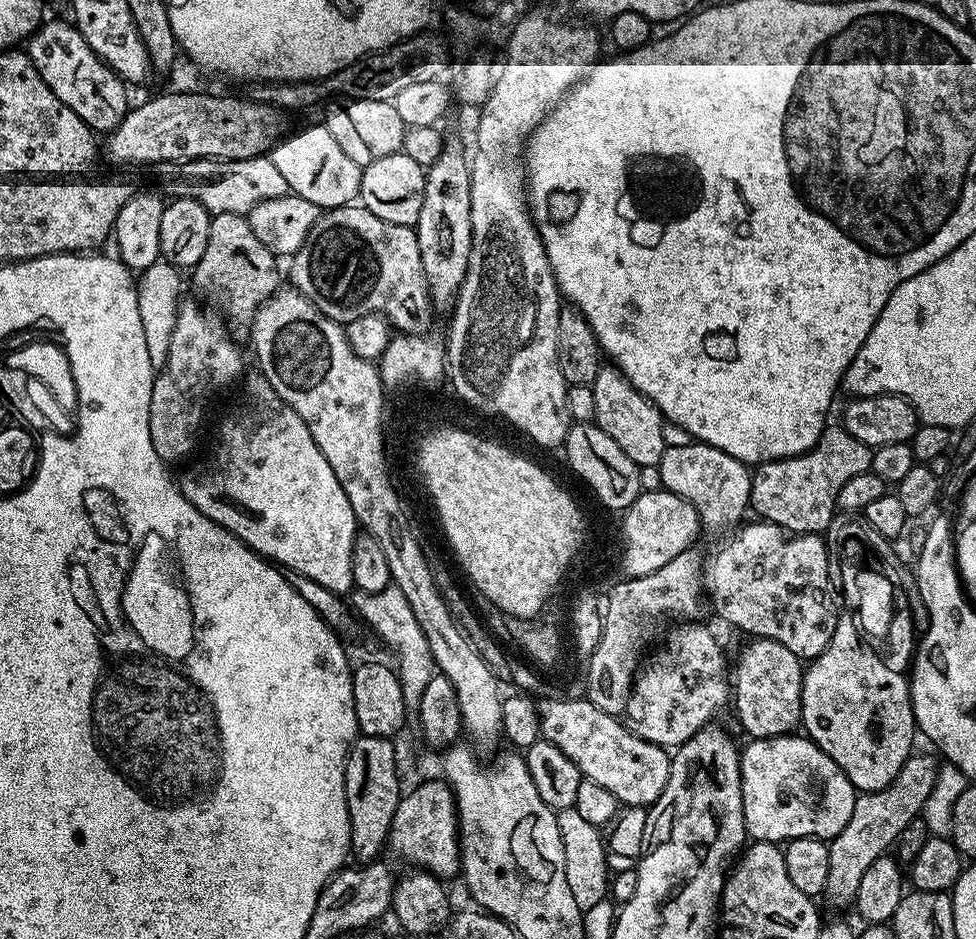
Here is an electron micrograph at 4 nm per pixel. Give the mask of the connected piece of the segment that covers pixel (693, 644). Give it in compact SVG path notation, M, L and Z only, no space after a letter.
M680 622L668 632L668 645L660 648L644 664L641 672L635 673L627 709L627 719L633 732L665 750L675 750L685 744L698 730L709 727L719 708L730 704L730 664L724 661L724 652L716 636L698 622Z

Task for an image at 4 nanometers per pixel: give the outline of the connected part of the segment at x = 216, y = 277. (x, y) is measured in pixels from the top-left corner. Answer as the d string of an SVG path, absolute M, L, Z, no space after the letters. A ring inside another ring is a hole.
M218 214L212 216L210 222L210 238L206 242L206 254L191 269L192 280L204 292L213 292L220 299L220 304L224 307L223 315L233 320L236 324L251 325L256 311L270 299L277 288L282 284L282 268L279 268L278 258L266 246L262 246L262 241L250 230L250 222L244 214Z

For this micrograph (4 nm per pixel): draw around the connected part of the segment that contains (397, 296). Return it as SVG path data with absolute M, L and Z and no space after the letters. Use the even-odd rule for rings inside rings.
M353 202L344 204L340 208L330 208L321 211L320 217L314 222L314 226L310 230L310 234L306 238L306 242L291 256L289 268L286 268L286 276L290 279L291 287L296 288L310 302L314 302L314 306L318 306L318 310L322 310L322 314L326 314L331 320L336 320L341 326L346 326L350 322L354 322L354 318L362 318L363 316L381 315L387 318L393 329L399 330L404 334L420 334L425 331L424 328L428 324L428 319L434 313L434 305L432 296L428 292L428 279L426 278L426 270L422 266L422 254L418 246L418 238L416 237L415 227L407 224L395 224L394 222L386 222L382 218L378 218L369 208L361 206L359 203Z

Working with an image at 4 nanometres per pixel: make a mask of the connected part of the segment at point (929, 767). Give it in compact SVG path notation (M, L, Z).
M909 756L902 770L898 770L894 782L890 782L890 786L877 792L860 792L857 795L853 814L850 815L845 829L828 844L830 874L826 878L822 896L834 907L844 908L847 904L849 907L855 901L858 885L862 883L862 874L866 874L866 869L897 843L911 820L923 813L926 798L930 798L930 790L934 788L938 767L937 757L932 756Z

